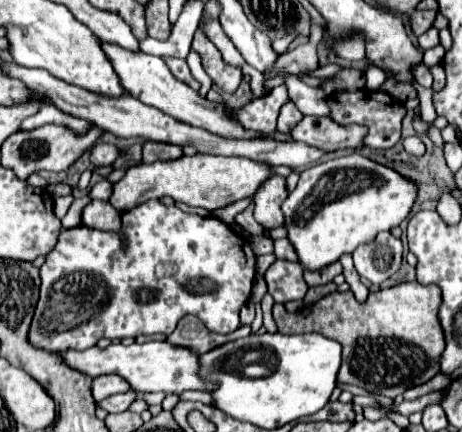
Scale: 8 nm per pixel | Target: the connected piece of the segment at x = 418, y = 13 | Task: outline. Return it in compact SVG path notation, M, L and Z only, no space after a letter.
M414 10L410 14L410 26L412 26L414 36L424 34L432 26L434 16L436 16L436 12L432 12L432 10Z

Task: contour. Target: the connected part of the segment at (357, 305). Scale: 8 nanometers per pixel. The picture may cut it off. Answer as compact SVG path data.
M402 282L370 292L366 302L358 302L348 290L342 294L332 292L294 314L286 312L282 304L274 304L272 312L278 332L282 334L318 332L342 344L338 382L360 386L370 394L394 400L408 388L424 384L440 372L440 354L444 350L444 334L438 326L440 302L438 286Z

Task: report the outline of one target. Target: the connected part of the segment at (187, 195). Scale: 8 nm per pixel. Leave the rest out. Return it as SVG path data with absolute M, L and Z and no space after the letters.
M210 154L182 156L170 162L130 166L124 178L112 184L112 194L108 202L120 212L128 212L150 198L170 196L176 202L184 202L188 206L198 206L212 212L240 198L254 196L260 182L264 182L268 176L272 176L268 164L246 160L246 158L234 158L234 156L228 158L228 156L210 156Z

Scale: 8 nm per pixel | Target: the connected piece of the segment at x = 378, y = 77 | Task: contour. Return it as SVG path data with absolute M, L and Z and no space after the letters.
M368 64L364 76L366 78L366 88L368 90L379 90L383 83L388 79L388 76L384 71L371 64Z

